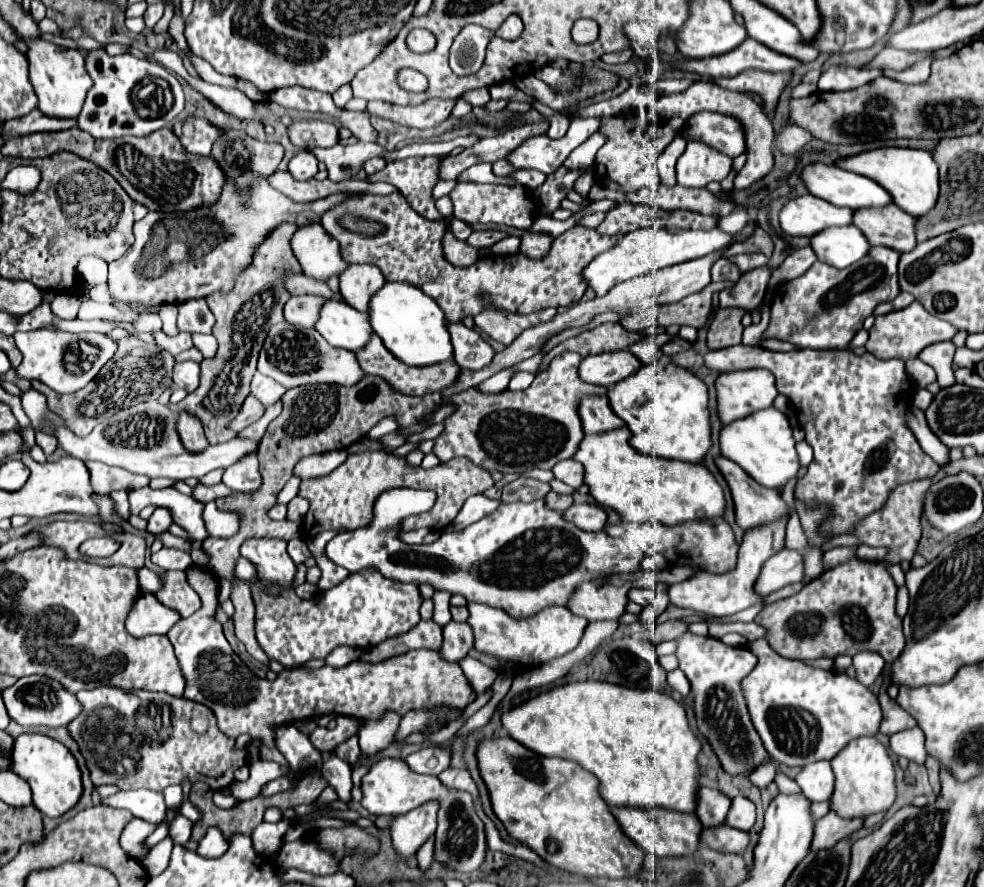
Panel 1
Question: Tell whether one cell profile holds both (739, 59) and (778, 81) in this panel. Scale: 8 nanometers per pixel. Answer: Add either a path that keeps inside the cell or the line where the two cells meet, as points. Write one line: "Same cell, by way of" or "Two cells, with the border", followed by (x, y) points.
Two cells, with the border (699, 78), (700, 76), (711, 76), (714, 78), (733, 78), (743, 73), (743, 71), (753, 69), (759, 71), (770, 71), (771, 73), (792, 72)

